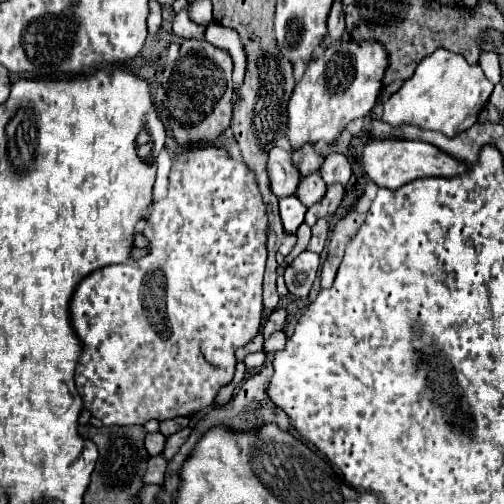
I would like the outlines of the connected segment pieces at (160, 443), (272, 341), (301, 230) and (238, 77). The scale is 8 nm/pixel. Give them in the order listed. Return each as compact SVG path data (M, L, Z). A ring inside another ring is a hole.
M148 433L146 435L146 449L150 455L158 455L164 451L164 443L166 443L166 435L162 433Z
M278 331L278 333L274 333L270 339L266 339L264 347L266 347L268 353L278 353L278 351L282 351L282 349L286 347L286 341L288 341L286 333L284 333L284 331Z
M302 223L300 227L298 227L298 233L296 233L296 237L298 237L298 243L296 243L296 247L294 247L294 251L290 251L290 254L284 260L284 263L279 265L277 273L283 273L286 265L291 263L306 247L308 247L308 241L310 241L310 227L306 225L306 223Z
M210 23L206 29L206 41L226 49L234 61L232 81L234 87L233 104L240 105L240 87L244 83L244 75L246 75L246 53L244 53L244 45L240 41L238 31L230 29L230 27L222 27L218 23Z

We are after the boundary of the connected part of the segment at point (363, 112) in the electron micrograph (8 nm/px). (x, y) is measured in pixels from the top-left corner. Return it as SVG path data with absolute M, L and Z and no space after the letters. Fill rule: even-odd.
M344 37L340 41L334 41L324 53L322 57L316 57L314 61L308 63L308 69L304 73L304 77L300 79L300 83L296 83L290 103L288 103L288 131L286 137L290 141L292 151L298 151L300 147L304 147L306 143L318 143L318 141L326 141L326 143L334 143L334 139L344 131L344 127L358 119L358 117L366 117L378 99L378 93L382 89L382 75L386 69L386 49L376 43L376 41L366 41L366 43L356 43L350 37Z

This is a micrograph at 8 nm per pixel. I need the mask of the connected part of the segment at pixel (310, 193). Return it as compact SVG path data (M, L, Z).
M314 173L314 175L308 175L308 177L304 177L300 181L298 191L296 191L296 197L306 207L312 207L312 205L316 205L324 197L324 191L326 191L326 183L322 181L322 177L318 173Z

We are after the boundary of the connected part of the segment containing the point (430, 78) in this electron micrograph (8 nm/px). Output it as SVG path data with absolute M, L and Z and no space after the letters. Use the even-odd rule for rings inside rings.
M436 49L424 57L414 75L386 101L382 101L382 121L392 127L416 125L422 131L440 131L448 137L458 135L472 127L478 119L480 109L488 103L494 85L486 79L478 65L470 65L462 55L446 49Z

